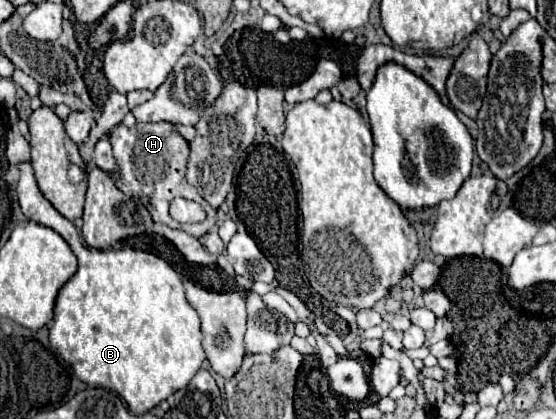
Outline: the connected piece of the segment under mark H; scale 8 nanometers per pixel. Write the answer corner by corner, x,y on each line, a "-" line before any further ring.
137,121
133,127
127,127
127,125
121,123
115,129
111,129
109,141
113,145
113,157
115,157
115,163
119,167
117,175
113,175
115,185
135,201
141,201
141,197
147,197
149,199
147,209
149,209
155,223
165,223
171,229
185,231
187,227
173,221
171,215
169,215
171,199
183,197
183,199
193,199
193,201
201,203
203,209
207,211
207,219
203,223
193,225
193,237
203,237
217,225
217,221
219,221
217,209
211,207
197,193
197,189
191,187
185,179
187,159
189,159
189,143
175,131
173,123
169,123
169,121
161,121
161,123
141,123
141,121

